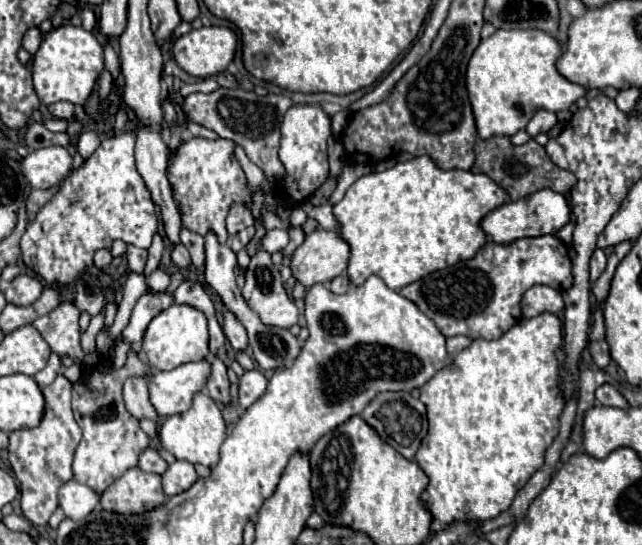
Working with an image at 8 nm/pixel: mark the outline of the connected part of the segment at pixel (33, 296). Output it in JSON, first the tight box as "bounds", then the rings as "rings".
{"bounds":[4,274,42,306],"rings":[[[18,274],[12,282],[10,288],[4,292],[6,300],[18,306],[30,306],[38,300],[38,296],[42,294],[42,282],[34,276],[28,274]]]}

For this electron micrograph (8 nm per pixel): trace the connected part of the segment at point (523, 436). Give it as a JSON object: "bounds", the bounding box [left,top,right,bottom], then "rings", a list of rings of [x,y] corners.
{"bounds":[416,312,566,524],"rings":[[[544,312],[544,314],[540,314],[536,318],[522,318],[518,324],[514,324],[514,328],[510,328],[498,340],[490,340],[490,342],[488,340],[482,340],[482,338],[472,340],[472,344],[468,348],[464,348],[462,352],[454,354],[452,360],[450,360],[450,364],[446,368],[440,368],[430,378],[430,382],[426,382],[420,388],[420,400],[428,408],[428,436],[422,440],[422,446],[416,452],[416,462],[426,472],[426,476],[430,478],[430,484],[424,490],[422,500],[426,502],[426,506],[430,508],[430,512],[432,512],[432,516],[436,520],[440,520],[442,524],[450,524],[450,522],[456,522],[456,520],[478,520],[478,522],[486,522],[490,518],[496,518],[500,512],[504,512],[504,510],[510,508],[516,492],[520,488],[524,488],[524,484],[530,480],[530,476],[544,466],[546,448],[558,436],[560,414],[562,414],[564,404],[566,404],[566,400],[562,396],[562,390],[560,390],[562,380],[560,380],[560,366],[558,366],[558,360],[556,360],[556,350],[562,346],[562,340],[564,340],[562,320],[556,314]]]}

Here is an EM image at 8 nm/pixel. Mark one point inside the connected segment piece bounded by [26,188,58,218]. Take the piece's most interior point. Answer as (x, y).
(38, 198)

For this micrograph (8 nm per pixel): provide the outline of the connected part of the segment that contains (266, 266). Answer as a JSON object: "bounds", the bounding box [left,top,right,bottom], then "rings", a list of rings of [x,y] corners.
{"bounds":[242,242,298,328],"rings":[[[258,242],[258,250],[250,260],[250,266],[246,270],[246,284],[242,288],[242,296],[246,300],[246,304],[260,316],[260,320],[268,326],[278,326],[278,328],[290,328],[298,322],[298,308],[292,304],[292,300],[286,294],[286,288],[282,284],[280,272],[276,270],[276,266],[270,260],[270,252],[266,252],[262,248],[262,244]]]}

